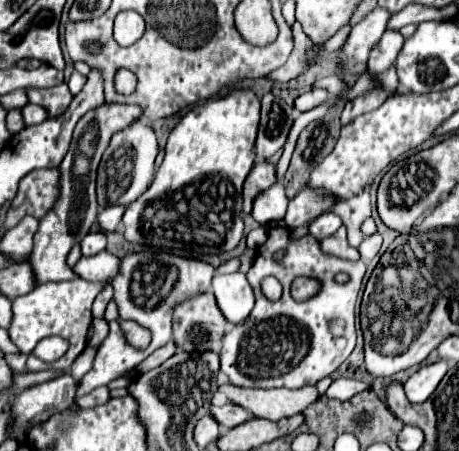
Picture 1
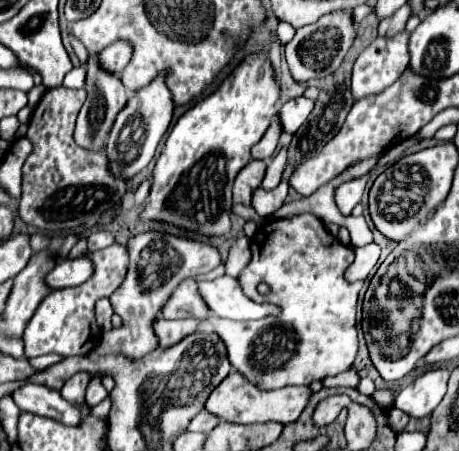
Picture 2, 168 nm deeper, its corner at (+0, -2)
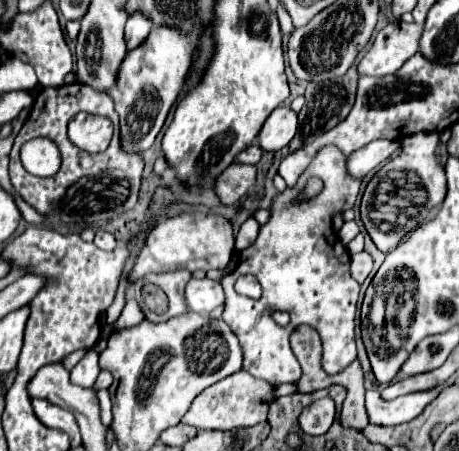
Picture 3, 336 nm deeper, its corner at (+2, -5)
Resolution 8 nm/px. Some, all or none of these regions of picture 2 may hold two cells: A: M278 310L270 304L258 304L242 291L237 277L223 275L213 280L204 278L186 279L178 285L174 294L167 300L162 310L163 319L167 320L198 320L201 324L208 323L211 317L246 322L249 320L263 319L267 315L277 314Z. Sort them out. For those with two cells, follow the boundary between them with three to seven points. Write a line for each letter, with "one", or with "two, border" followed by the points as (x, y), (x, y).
A: two, border (198, 280), (199, 293), (212, 316)

